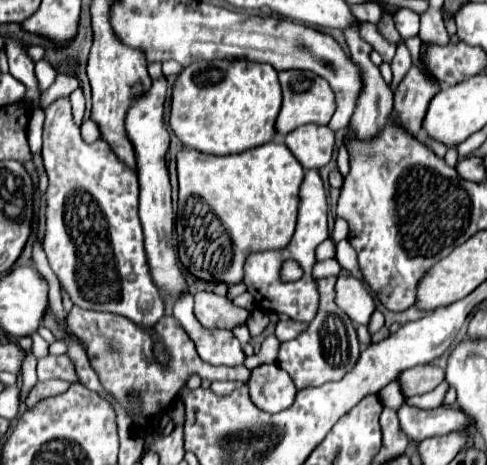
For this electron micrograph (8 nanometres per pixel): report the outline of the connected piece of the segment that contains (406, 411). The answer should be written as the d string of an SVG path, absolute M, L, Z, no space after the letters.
M407 403L397 411L401 431L411 439L411 441L423 441L427 437L435 435L445 435L461 427L471 427L471 421L453 407L441 405L435 409L415 409L409 407Z

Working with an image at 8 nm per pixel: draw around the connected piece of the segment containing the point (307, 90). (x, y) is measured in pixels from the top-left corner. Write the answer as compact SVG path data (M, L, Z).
M279 71L279 81L283 87L283 105L277 117L277 133L285 135L305 123L327 125L335 113L335 97L329 89L329 83L323 77L317 77L309 71Z

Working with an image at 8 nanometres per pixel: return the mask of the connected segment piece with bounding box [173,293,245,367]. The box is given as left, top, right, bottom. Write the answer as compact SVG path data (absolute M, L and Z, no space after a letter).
M185 293L181 301L175 301L173 315L181 323L181 327L187 331L187 335L193 339L197 353L203 361L209 365L241 365L245 361L245 353L241 343L231 331L221 329L205 329L201 323L193 317L193 299L191 293Z

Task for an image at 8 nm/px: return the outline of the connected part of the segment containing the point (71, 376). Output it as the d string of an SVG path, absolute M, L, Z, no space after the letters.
M49 354L38 361L36 370L40 381L47 381L47 379L77 381L73 361L67 355Z

